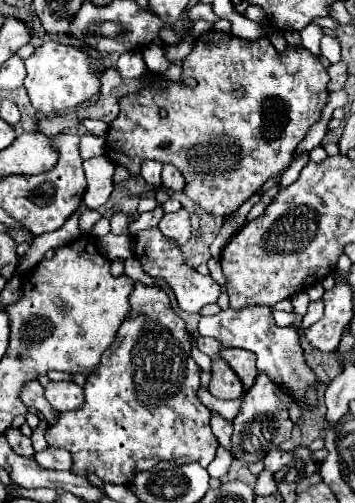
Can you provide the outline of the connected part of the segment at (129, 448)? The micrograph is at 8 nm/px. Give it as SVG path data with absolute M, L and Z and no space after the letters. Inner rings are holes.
M135 282L129 300L131 314L121 324L113 346L101 356L97 370L87 378L85 404L79 410L59 414L59 420L45 432L47 444L71 452L73 474L85 476L87 472L93 472L109 484L129 484L131 478L135 478L133 474L151 470L161 460L177 464L197 462L207 468L215 458L219 444L209 426L211 412L197 398L201 368L191 358L191 336L185 322L173 312L171 300L163 288Z

